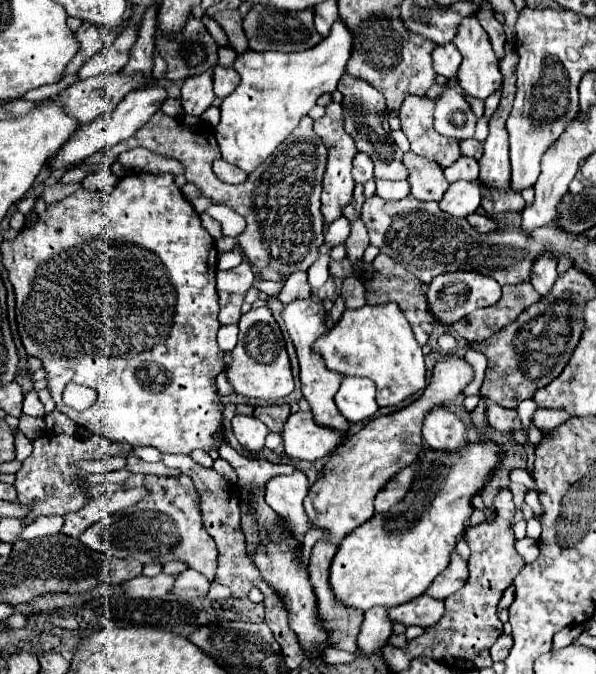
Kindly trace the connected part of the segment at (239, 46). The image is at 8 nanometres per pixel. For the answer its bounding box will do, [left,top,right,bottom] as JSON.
[213,9,247,53]

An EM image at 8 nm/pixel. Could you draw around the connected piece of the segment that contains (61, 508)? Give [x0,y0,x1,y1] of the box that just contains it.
[13,433,101,525]

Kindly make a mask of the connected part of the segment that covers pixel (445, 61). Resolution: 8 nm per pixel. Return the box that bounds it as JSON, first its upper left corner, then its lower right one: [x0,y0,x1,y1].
[431,43,461,79]

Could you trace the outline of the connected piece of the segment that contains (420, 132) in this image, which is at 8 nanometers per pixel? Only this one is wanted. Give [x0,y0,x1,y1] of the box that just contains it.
[397,95,461,167]

